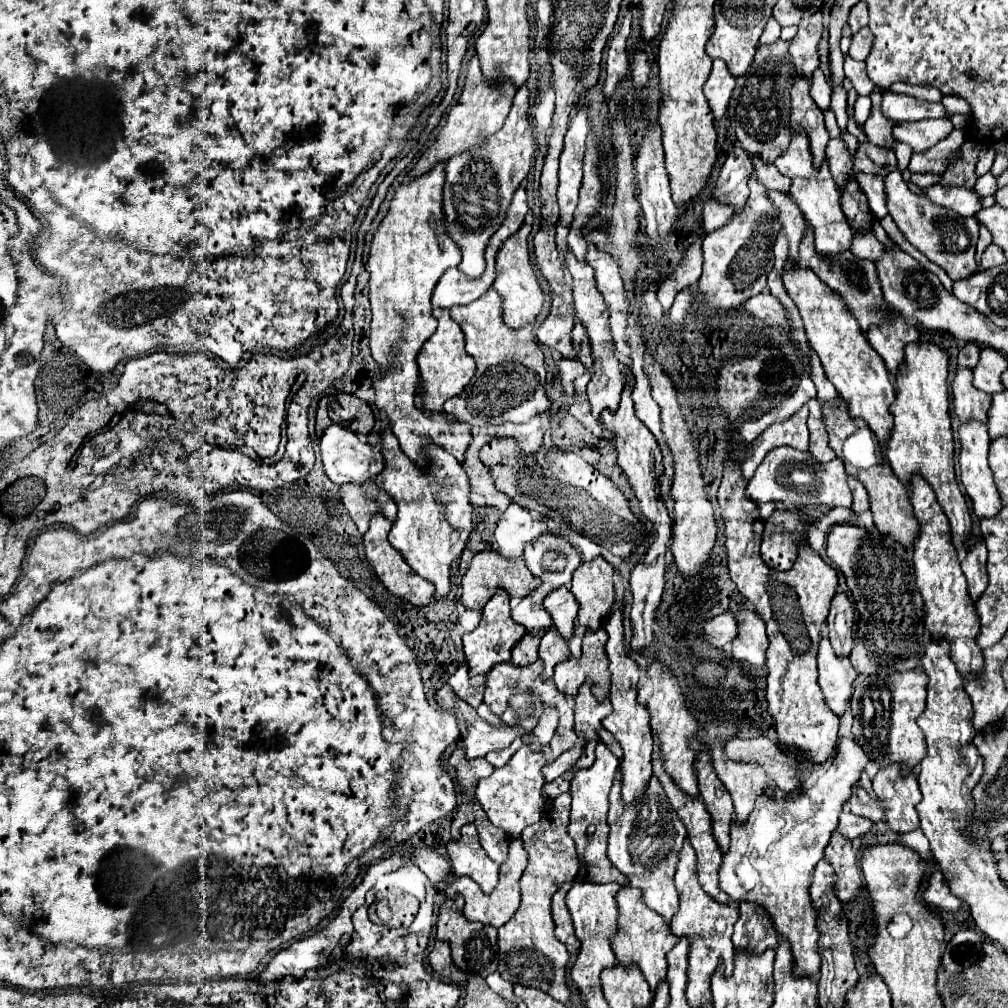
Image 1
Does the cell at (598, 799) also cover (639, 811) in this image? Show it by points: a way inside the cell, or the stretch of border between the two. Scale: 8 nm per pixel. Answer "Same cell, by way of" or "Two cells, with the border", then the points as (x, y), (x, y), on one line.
Two cells, with the border (619, 771), (615, 775), (609, 795), (607, 855), (610, 862), (617, 868), (617, 871), (620, 871), (625, 876), (625, 879), (628, 879), (629, 885)

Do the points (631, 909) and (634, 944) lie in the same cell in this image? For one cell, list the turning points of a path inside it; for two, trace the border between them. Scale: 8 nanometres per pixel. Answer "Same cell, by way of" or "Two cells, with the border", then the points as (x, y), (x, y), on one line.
Same cell, by way of (633, 927)

